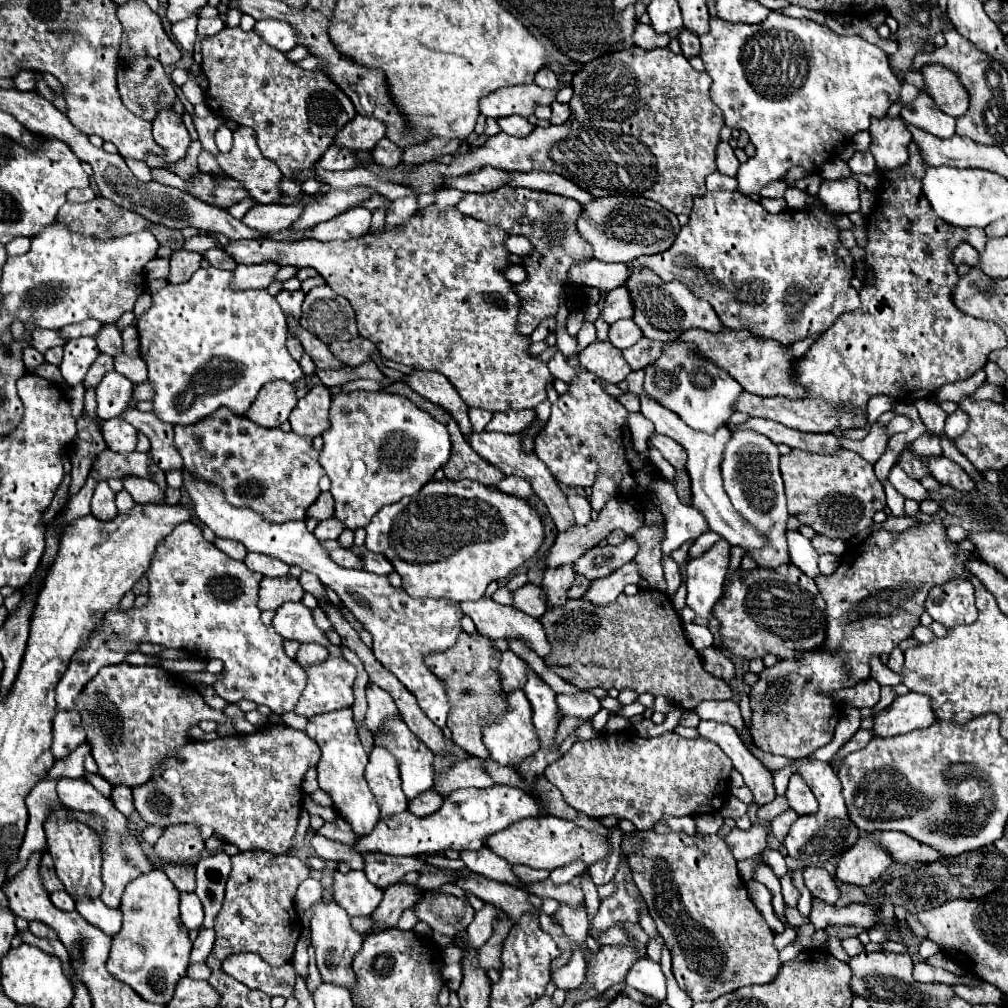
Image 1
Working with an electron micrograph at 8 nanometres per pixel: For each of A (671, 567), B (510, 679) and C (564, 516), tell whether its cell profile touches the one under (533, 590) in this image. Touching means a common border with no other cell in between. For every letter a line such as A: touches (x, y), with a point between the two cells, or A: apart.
A: apart
B: apart
C: apart

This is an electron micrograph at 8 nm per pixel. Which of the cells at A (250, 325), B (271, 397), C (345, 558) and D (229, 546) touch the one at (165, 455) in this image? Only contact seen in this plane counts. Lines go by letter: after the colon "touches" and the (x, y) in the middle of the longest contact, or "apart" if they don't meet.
A: touches (160, 420)
B: apart
C: apart
D: apart

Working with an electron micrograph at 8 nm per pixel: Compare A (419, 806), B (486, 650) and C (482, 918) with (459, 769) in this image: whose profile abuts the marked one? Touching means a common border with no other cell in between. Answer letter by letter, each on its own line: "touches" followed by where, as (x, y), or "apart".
A: touches (438, 792)
B: touches (477, 757)
C: apart

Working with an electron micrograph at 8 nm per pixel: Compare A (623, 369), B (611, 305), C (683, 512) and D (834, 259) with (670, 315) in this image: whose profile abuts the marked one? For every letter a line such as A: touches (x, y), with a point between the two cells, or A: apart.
A: apart
B: touches (630, 300)
C: apart
D: touches (684, 285)

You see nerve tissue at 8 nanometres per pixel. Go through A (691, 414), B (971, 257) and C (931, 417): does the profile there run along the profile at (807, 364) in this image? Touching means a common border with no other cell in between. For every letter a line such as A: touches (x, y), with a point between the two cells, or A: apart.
A: touches (736, 400)
B: touches (956, 246)
C: touches (922, 398)

